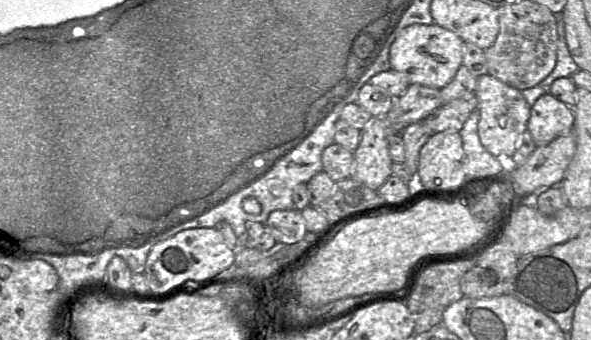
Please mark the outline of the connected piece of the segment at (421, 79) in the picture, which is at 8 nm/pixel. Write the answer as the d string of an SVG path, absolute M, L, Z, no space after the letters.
M435 23L410 25L401 31L391 45L391 69L403 74L410 84L442 89L452 81L462 65L464 44L454 32Z

